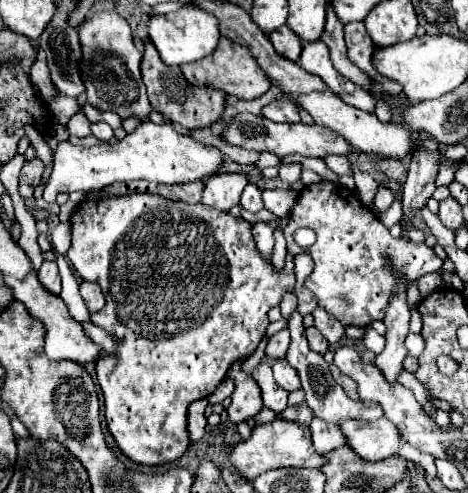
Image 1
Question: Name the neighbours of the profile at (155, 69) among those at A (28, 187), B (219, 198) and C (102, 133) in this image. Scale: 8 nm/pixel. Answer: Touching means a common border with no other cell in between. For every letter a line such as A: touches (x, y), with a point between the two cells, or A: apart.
A: apart
B: apart
C: apart

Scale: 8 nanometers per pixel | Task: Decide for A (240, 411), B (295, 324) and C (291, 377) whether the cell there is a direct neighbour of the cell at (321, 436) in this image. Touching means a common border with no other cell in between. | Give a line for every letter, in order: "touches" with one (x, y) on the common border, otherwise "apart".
A: apart
B: touches (327, 420)
C: apart

